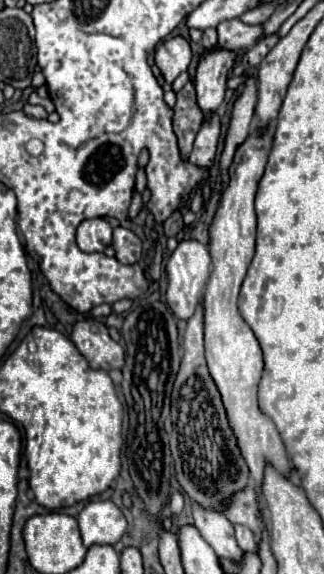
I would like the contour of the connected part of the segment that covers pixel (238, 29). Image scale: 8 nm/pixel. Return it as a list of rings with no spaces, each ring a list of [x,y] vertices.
[[[239,19],[223,21],[217,27],[217,33],[219,33],[219,45],[223,45],[225,49],[233,49],[233,51],[253,47],[263,35],[261,25],[245,25]]]

